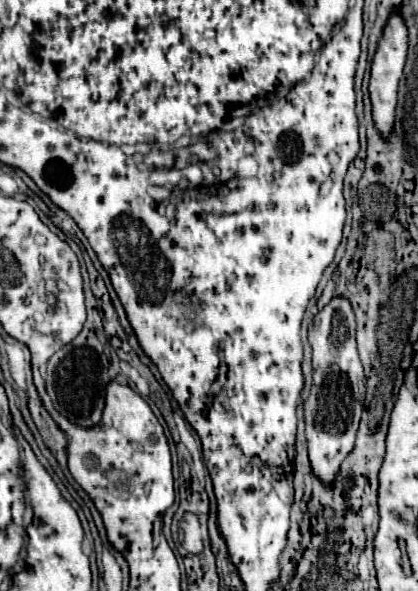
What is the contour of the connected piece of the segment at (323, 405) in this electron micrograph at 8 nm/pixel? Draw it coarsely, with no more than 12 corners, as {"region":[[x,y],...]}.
{"region":[[334,296],[308,326],[310,464],[332,484],[366,378],[356,316]]}

